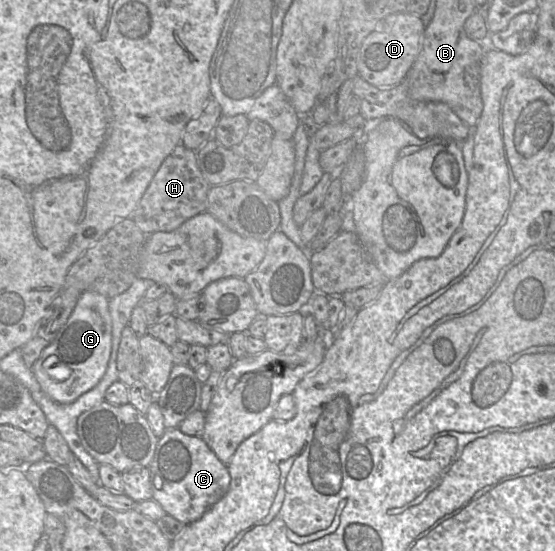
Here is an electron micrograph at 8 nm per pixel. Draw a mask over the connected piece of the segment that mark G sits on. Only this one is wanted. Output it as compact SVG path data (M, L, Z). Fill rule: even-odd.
M86 291L79 296L71 316L53 341L43 349L31 369L42 390L51 399L69 404L98 384L107 370L111 350L112 320L108 299L97 292ZM51 356L56 356L57 361ZM61 366L70 370L69 377L62 381L53 377L57 373L55 369Z

